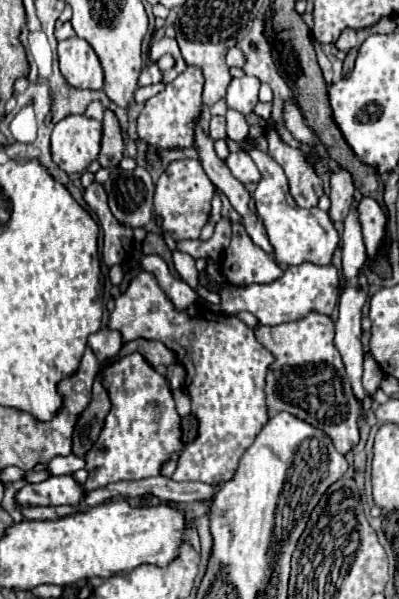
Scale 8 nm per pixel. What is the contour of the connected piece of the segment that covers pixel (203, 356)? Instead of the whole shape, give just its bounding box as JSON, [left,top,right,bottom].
[108,271,276,485]

